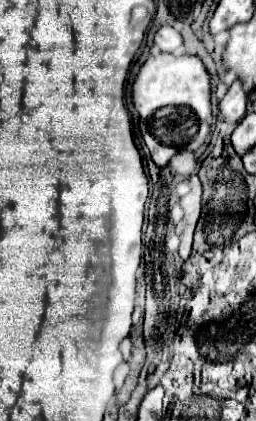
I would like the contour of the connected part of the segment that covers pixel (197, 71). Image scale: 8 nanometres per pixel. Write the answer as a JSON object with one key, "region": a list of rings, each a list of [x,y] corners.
{"region":[[[158,54],[158,56],[148,56],[148,60],[142,64],[134,86],[132,86],[132,100],[134,100],[134,108],[140,114],[140,134],[150,150],[150,156],[154,160],[154,164],[158,168],[168,166],[170,158],[178,152],[174,146],[172,148],[162,148],[164,144],[160,140],[156,140],[148,128],[148,120],[154,116],[156,110],[174,104],[174,106],[188,106],[190,110],[194,110],[198,120],[206,120],[206,134],[200,132],[198,134],[198,144],[204,144],[204,136],[210,134],[210,122],[212,122],[212,102],[210,102],[210,74],[206,70],[206,66],[202,64],[200,58],[196,56],[174,56],[174,54]]]}

